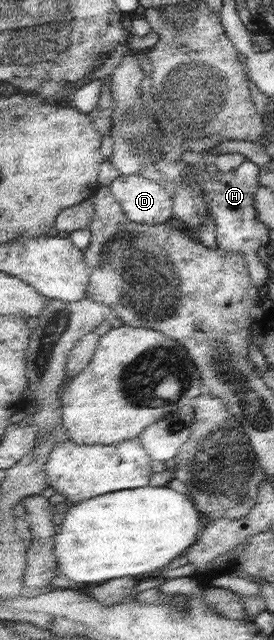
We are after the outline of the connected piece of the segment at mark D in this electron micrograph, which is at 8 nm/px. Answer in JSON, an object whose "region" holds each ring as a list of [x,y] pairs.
{"region":[[[142,174],[120,175],[110,188],[130,220],[150,225],[175,222],[172,194]]]}

